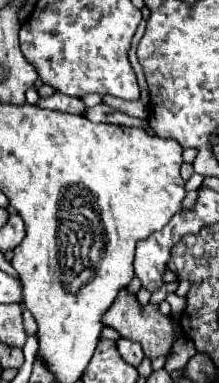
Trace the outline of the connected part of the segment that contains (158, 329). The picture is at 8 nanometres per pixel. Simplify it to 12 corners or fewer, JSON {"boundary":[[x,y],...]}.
{"boundary":[[122,288],[104,326],[140,342],[150,358],[168,356],[176,340],[158,304]]}

